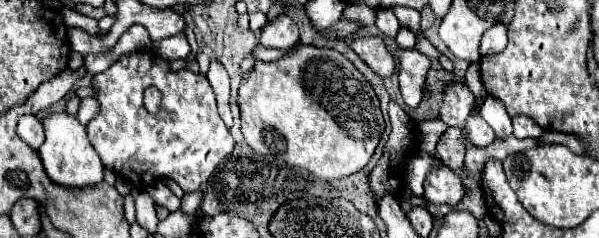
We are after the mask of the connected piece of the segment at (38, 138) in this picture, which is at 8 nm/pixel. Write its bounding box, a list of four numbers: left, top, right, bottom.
[16,115,44,149]

